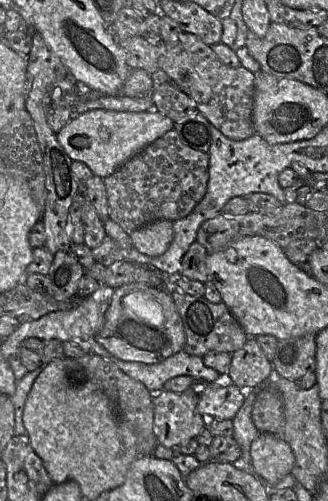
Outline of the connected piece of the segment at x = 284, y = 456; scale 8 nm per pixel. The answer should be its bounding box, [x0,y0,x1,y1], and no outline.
[250,433,295,484]

